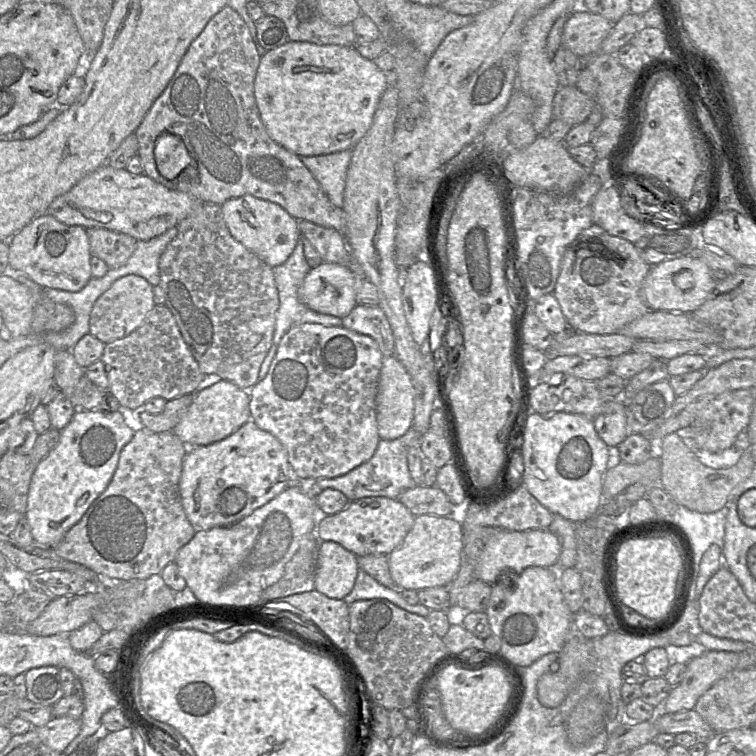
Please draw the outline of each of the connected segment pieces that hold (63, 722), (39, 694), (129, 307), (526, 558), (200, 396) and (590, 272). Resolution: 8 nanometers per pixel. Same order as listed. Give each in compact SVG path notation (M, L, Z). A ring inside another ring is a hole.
M69 716L53 717L46 725L34 729L47 746L62 753L79 734L81 720Z
M56 666L32 668L25 673L25 678L27 699L32 702L52 706L64 697Z
M138 275L121 277L95 302L90 314L89 333L104 344L124 338L145 321L154 306L153 286L146 279Z
M549 529L497 530L486 541L480 561L476 567L476 578L485 583L493 584L502 574L521 574L527 567L538 566L557 570L560 554L560 541Z
M229 381L204 385L193 394L193 401L173 428L189 447L205 446L220 441L251 420L249 393Z
M593 223L566 248L552 294L572 331L601 335L615 334L629 322L650 311L641 295L642 283L650 268L651 265L644 260L633 243L610 235Z

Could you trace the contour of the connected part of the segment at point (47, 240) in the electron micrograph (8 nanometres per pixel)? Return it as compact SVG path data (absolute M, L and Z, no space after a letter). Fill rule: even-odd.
M47 213L10 238L9 268L24 272L43 288L81 291L92 278L91 257L87 229L63 224Z

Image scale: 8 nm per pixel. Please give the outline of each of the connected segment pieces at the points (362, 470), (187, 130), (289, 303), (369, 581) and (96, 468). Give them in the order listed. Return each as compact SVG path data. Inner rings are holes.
M411 426L403 436L397 439L380 439L373 456L350 472L335 478L321 478L313 482L304 481L304 483L313 487L314 492L325 489L339 490L350 501L372 496L397 499L404 490L415 486L408 469L407 453L410 447L418 446L420 436Z
M226 5L190 44L168 85L134 131L144 174L170 190L188 193L209 204L221 205L231 198L250 194L279 204L295 219L333 228L345 235L343 209L330 202L300 157L277 144L265 129L254 95L254 81L260 60L261 56L246 23L234 9ZM164 132L179 136L191 158L189 165L172 180L165 179L158 172L154 158L156 140Z
M303 237L300 238L293 252L284 263L272 268L276 287L278 290L279 308L276 311L276 321L272 343L267 355L261 364L258 381L264 379L266 376L271 362L276 354L281 338L292 327L305 323L321 324L325 327L342 326L342 318L315 312L307 307L304 303L302 303L299 298L299 289L304 281L304 278L311 269L303 253L304 247L302 239Z
M359 568L354 587L352 591L343 598L343 600L349 605L358 600L371 599L386 599L408 612L418 614L425 618L431 611L429 608L420 603L416 605L407 603L402 598L399 589L385 587L364 570Z
M77 410L70 423L60 430L58 443L38 463L30 480L25 516L36 543L54 548L65 537L90 507L92 502L106 489L117 468L122 448L132 439L135 431L129 428L118 411Z

